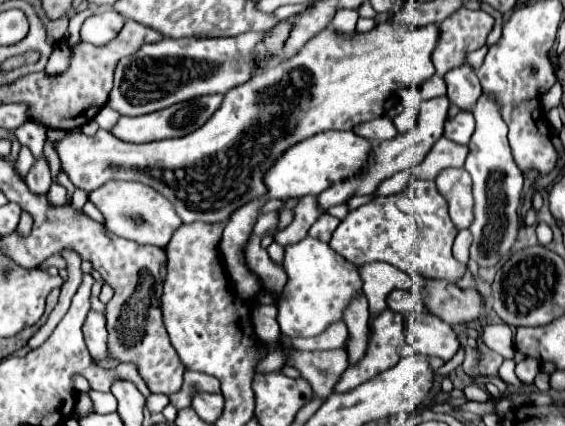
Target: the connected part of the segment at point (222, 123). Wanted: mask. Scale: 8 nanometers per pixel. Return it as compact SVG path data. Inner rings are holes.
M379 23L373 31L355 35L351 39L337 35L331 29L323 29L313 39L309 39L305 47L301 47L301 51L291 59L269 67L265 73L255 75L251 81L233 87L233 91L227 91L221 107L213 113L213 117L203 127L185 137L131 145L109 135L109 131L105 129L99 129L93 137L69 131L53 147L61 159L61 169L69 177L75 177L75 187L87 193L95 191L111 179L139 181L151 185L155 191L161 191L161 195L173 203L183 223L227 221L229 215L237 207L241 207L241 203L247 203L249 199L265 193L261 175L265 175L265 171L273 165L273 159L277 159L277 155L281 155L285 147L291 147L293 143L307 139L309 135L329 131L333 127L349 131L359 123L377 119L385 115L387 107L393 105L401 89L419 87L421 79L427 81L435 73L435 67L431 63L431 51L435 45L437 25L403 29L393 23Z

